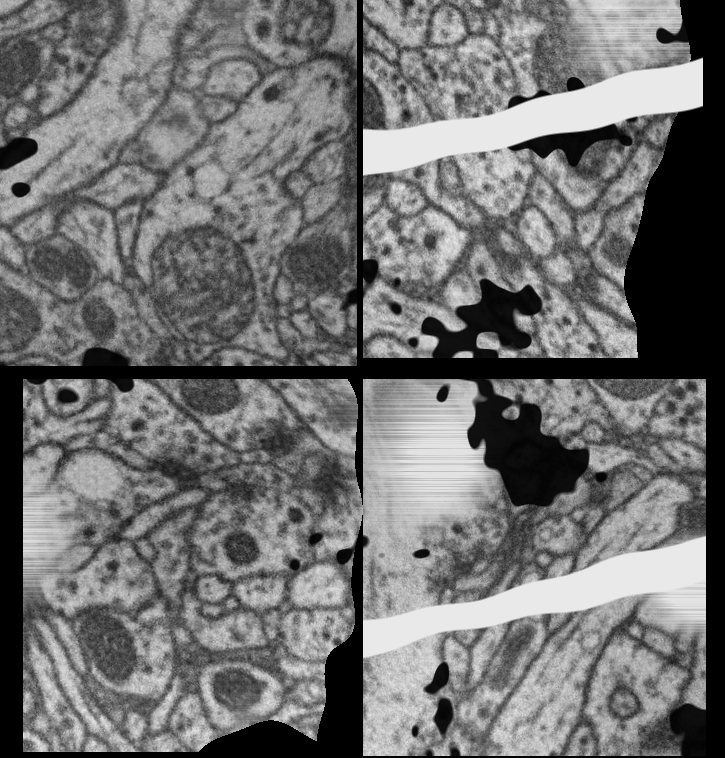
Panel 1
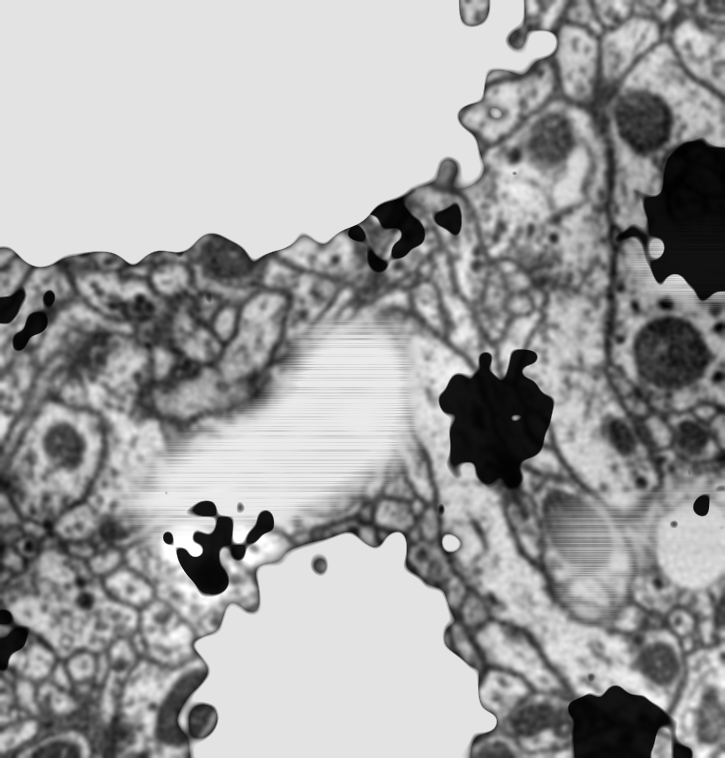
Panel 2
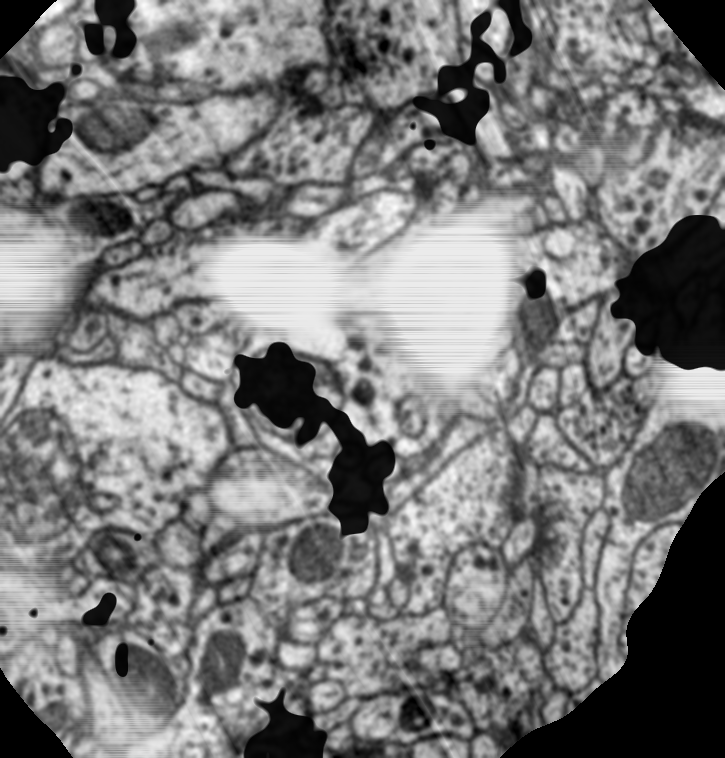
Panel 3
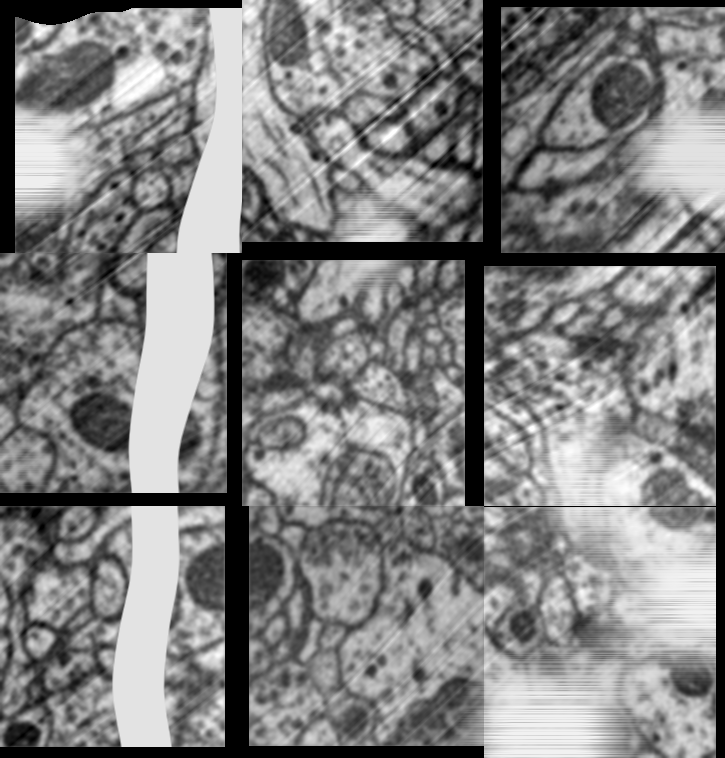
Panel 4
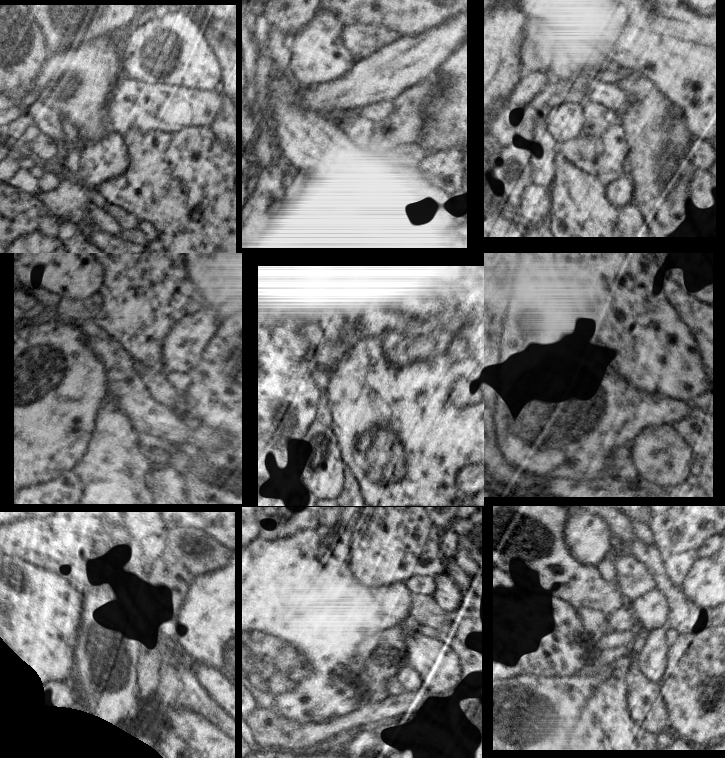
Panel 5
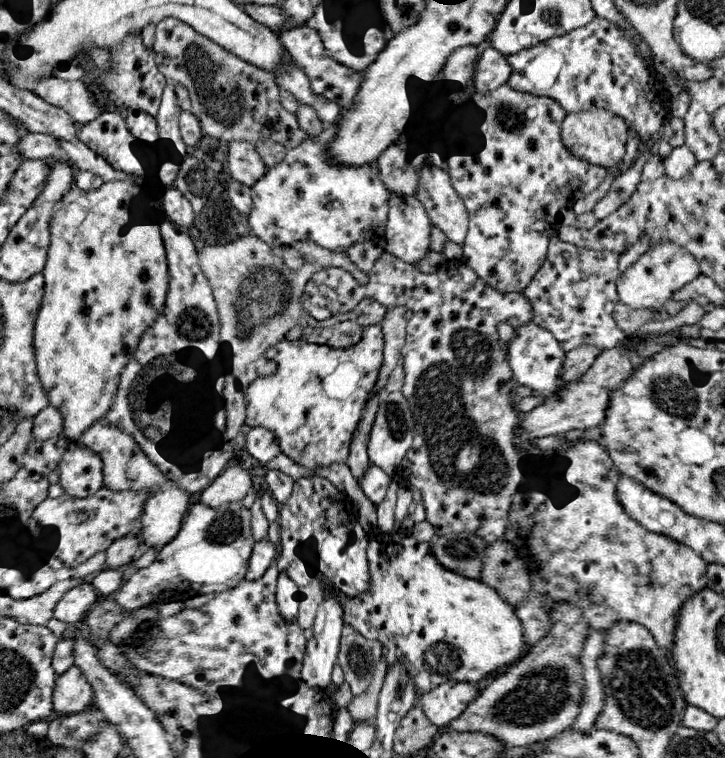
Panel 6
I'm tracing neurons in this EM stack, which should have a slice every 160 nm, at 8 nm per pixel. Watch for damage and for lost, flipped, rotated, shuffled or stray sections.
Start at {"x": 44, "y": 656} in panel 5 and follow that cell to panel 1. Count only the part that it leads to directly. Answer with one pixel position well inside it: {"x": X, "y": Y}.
{"x": 524, "y": 747}

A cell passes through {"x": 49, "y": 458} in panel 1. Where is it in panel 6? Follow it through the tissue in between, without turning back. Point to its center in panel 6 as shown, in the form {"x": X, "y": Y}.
{"x": 328, "y": 533}

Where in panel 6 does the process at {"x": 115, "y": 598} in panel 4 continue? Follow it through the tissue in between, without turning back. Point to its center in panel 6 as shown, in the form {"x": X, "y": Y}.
{"x": 127, "y": 469}

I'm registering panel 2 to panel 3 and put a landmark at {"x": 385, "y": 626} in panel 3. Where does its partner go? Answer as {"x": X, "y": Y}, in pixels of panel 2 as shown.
{"x": 89, "y": 583}

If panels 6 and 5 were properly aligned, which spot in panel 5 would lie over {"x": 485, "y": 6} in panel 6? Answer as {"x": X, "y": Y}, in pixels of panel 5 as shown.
{"x": 224, "y": 39}

